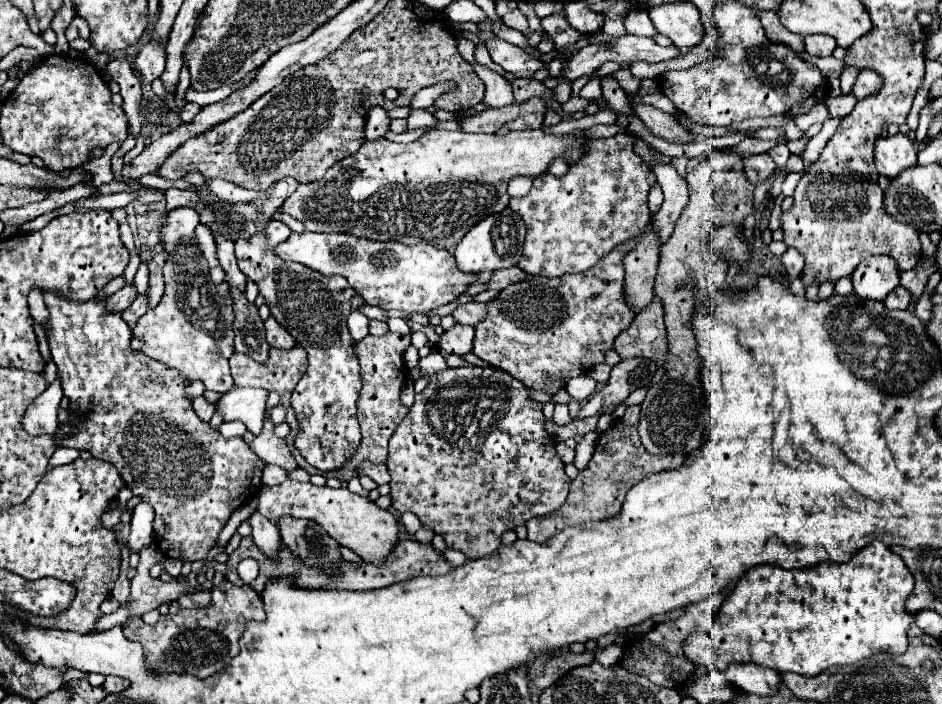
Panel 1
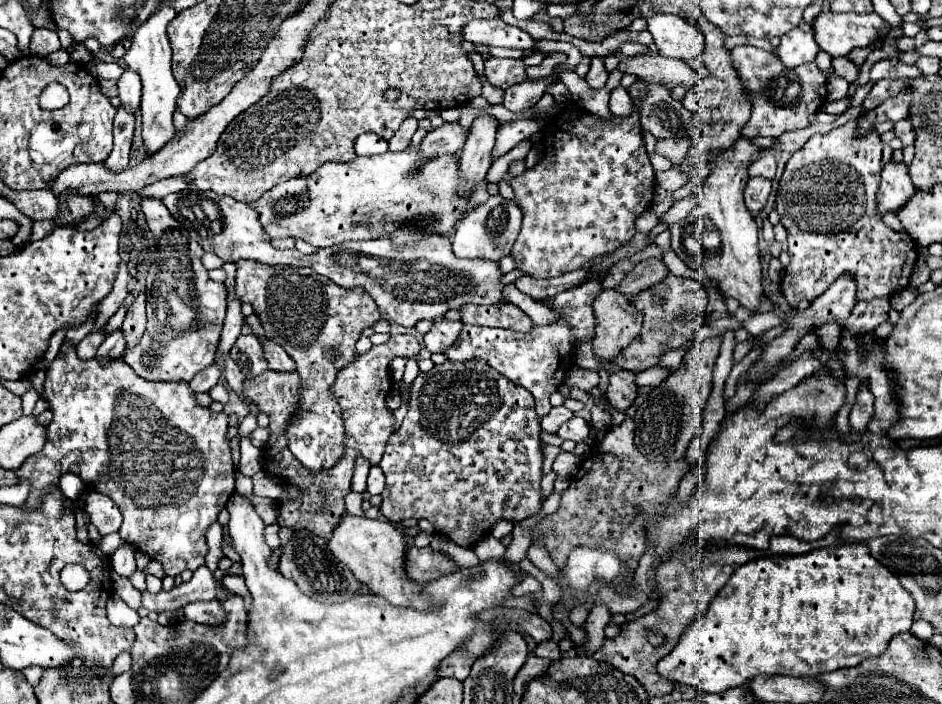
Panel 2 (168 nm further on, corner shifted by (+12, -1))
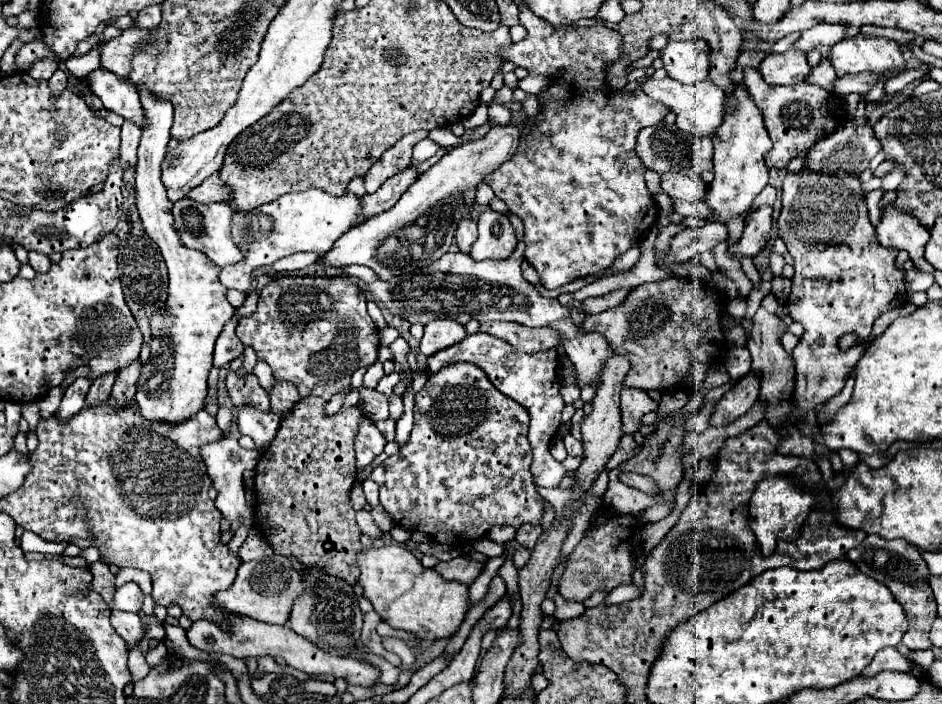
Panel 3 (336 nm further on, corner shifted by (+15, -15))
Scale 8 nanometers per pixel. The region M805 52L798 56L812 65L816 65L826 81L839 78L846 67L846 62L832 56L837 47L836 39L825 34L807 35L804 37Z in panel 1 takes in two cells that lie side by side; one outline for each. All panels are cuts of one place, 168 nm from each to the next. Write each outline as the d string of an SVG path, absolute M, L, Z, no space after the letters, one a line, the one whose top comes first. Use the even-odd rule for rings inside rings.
M825 34L807 35L804 37L805 53L816 57L828 57L837 47L836 39Z
M798 53L798 56L801 59L804 59L805 61L808 61L808 63L812 63L812 65L816 65L818 69L820 69L820 72L822 73L822 76L825 78L826 81L839 78L840 73L844 70L844 67L846 67L846 62L841 59L836 59L835 57L828 56L828 57L816 57L814 55L809 55L809 53Z

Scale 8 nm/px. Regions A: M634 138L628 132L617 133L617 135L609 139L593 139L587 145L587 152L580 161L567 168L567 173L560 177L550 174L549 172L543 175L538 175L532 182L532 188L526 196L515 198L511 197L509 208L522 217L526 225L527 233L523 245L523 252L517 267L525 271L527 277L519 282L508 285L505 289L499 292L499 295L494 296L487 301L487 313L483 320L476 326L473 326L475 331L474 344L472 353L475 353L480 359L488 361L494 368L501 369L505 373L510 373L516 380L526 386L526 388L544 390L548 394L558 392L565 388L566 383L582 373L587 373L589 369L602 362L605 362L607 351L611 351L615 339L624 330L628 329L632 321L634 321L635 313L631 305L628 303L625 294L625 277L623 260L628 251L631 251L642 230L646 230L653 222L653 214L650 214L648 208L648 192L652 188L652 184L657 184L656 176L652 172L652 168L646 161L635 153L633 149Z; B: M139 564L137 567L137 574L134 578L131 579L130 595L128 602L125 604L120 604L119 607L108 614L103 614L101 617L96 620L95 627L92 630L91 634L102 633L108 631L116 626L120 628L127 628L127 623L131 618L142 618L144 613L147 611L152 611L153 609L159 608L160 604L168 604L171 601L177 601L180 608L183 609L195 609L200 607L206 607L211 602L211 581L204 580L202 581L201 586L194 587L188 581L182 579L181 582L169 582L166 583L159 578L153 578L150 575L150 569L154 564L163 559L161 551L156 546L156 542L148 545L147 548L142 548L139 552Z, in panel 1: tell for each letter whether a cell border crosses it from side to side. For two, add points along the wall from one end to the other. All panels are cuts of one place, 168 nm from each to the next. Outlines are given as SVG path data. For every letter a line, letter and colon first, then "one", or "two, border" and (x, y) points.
A: two, border (638, 236), (616, 245), (582, 272), (566, 273), (561, 276), (527, 274)
B: two, border (210, 590), (191, 590), (180, 594), (174, 599)

